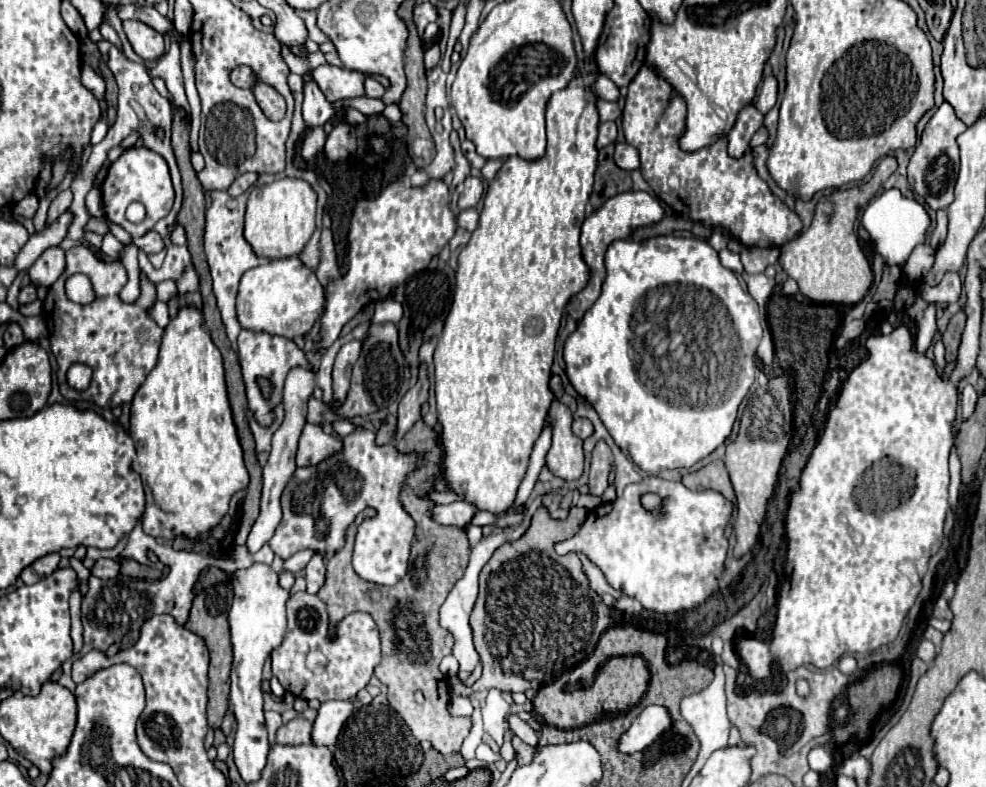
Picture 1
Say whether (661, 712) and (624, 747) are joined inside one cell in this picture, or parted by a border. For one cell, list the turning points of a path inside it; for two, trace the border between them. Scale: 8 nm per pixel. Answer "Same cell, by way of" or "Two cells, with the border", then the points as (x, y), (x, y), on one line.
Same cell, by way of (645, 734)

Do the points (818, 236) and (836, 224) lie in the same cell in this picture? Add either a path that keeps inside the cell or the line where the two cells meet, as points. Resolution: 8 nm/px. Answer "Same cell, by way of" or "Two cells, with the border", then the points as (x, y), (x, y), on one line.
Same cell, by way of (829, 236)

